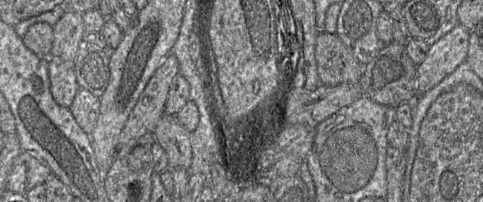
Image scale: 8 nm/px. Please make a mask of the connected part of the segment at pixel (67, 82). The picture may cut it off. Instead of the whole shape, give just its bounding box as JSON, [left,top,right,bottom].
[48,57,79,108]

